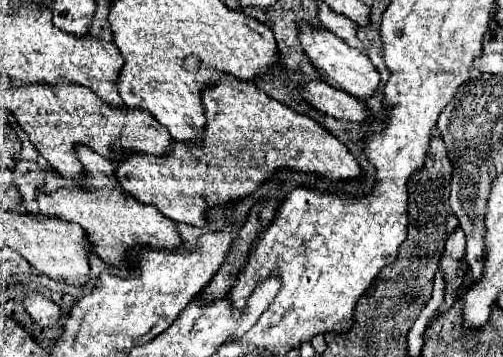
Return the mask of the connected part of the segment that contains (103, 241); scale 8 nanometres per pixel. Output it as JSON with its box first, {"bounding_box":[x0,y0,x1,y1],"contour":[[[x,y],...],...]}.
{"bounding_box":[37,144,181,266],"contour":[[[77,144],[75,154],[85,168],[85,176],[65,178],[57,170],[45,170],[43,186],[37,190],[37,204],[41,214],[61,216],[67,222],[77,222],[87,232],[87,240],[93,246],[93,252],[103,262],[115,266],[123,266],[127,250],[133,246],[143,244],[151,248],[177,248],[181,244],[181,238],[169,218],[165,218],[157,208],[143,204],[121,190],[115,178],[115,168],[109,160],[85,144]]]}

